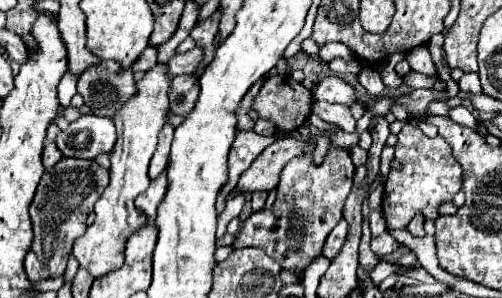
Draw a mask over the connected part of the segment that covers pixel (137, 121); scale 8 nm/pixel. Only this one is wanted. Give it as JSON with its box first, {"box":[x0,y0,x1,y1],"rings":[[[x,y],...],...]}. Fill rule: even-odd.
{"box":[73,63,173,277],"rings":[[[157,63],[149,71],[145,71],[145,77],[137,81],[137,93],[133,99],[117,111],[113,117],[117,127],[117,143],[111,153],[111,181],[99,201],[95,203],[95,221],[85,231],[83,237],[79,237],[73,245],[73,257],[77,259],[79,267],[85,269],[91,277],[101,277],[111,273],[113,269],[119,269],[125,259],[125,243],[127,239],[141,229],[141,223],[145,223],[145,215],[135,205],[135,199],[139,193],[143,193],[149,187],[149,161],[157,147],[157,135],[165,125],[167,113],[169,113],[169,87],[171,87],[173,75],[169,73],[167,63]]]}

